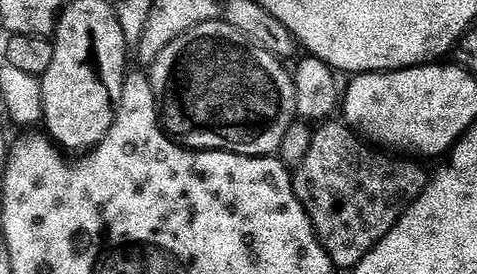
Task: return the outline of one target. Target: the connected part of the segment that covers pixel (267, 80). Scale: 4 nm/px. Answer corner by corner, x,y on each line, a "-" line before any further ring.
223,24
219,33
214,33
211,37
202,37
199,41
194,41
186,49
186,54
182,57
182,62
178,65
178,101
182,104
181,112
188,119
204,122
229,122
230,125
214,125
214,129
222,129
222,141
230,145
230,153
239,153
245,157
269,157
277,154
278,148
286,141
286,136
290,133
294,121
298,117
298,108
296,107
296,87
294,78
289,68
285,69
283,62
274,54
269,53
264,47
260,47
254,41
249,41
242,33
237,33
231,25

